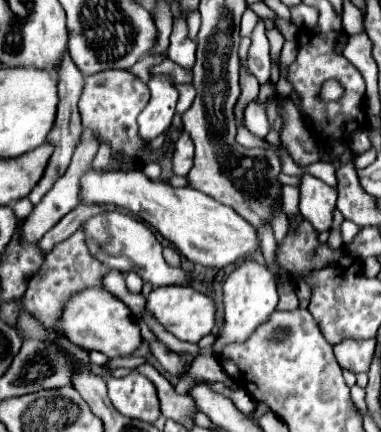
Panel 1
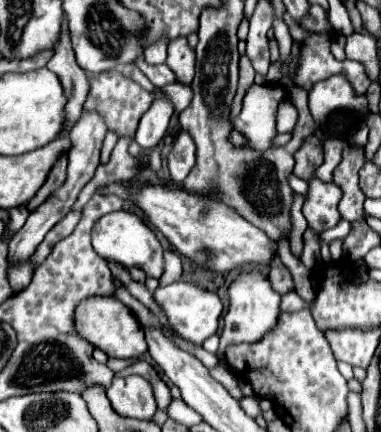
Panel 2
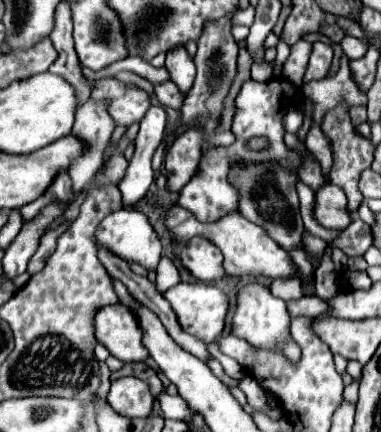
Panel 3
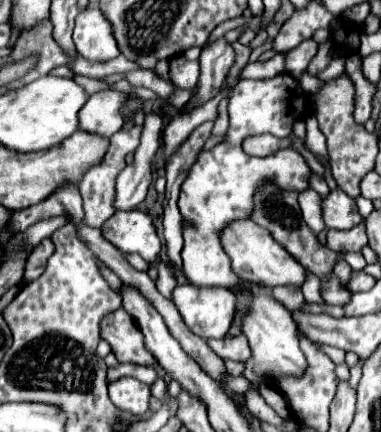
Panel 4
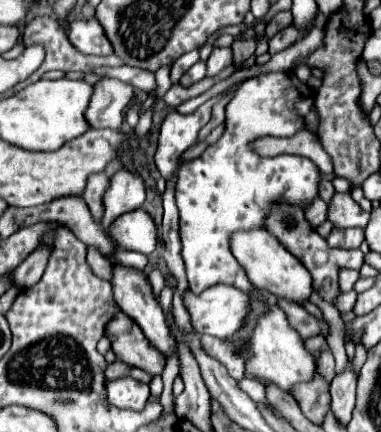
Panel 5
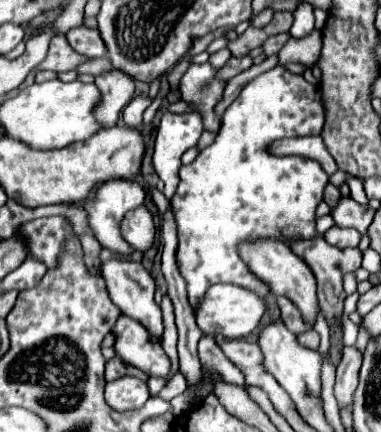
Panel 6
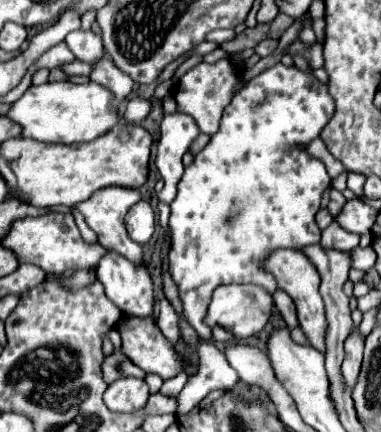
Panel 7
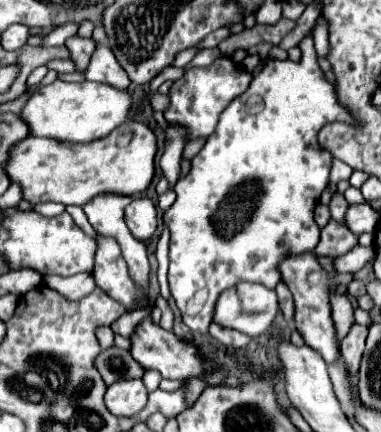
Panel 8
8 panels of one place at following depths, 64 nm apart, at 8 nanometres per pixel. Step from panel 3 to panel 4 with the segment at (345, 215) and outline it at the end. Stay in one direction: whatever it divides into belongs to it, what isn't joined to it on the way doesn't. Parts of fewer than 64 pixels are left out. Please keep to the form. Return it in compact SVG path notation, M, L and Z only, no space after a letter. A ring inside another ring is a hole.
M332 190L322 200L322 210L324 210L326 228L348 230L348 228L364 222L364 218L358 214L356 202L346 192L340 192L340 190Z

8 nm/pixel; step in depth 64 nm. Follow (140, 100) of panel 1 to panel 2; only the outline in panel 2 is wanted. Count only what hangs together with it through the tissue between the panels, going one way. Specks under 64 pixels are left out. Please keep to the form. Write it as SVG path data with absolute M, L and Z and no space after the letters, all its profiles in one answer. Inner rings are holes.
M102 72L90 78L90 94L84 104L86 110L96 110L104 116L106 124L110 130L118 132L118 136L134 136L140 116L150 108L152 104L152 94L140 88L136 82L124 78L120 72Z

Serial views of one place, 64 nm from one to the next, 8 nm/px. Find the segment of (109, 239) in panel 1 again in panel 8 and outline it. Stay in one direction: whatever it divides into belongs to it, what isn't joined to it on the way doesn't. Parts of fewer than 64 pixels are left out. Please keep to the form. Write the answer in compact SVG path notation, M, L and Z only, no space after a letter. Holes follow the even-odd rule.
M134 198L126 208L126 224L138 240L148 240L158 226L156 206L150 198Z

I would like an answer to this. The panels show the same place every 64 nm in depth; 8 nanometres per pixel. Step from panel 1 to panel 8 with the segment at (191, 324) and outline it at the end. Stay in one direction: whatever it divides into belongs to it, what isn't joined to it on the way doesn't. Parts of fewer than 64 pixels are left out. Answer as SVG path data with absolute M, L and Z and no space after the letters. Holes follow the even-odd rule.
M244 282L220 294L214 322L248 336L260 336L272 326L278 312L278 296L272 288Z

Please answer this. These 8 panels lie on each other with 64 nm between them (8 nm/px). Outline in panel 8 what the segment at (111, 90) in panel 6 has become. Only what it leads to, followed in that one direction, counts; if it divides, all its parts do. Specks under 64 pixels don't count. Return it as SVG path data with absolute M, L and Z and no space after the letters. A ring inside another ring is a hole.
M98 44L96 52L92 54L92 60L86 68L86 80L104 82L116 88L128 88L130 80L124 72L124 68L118 64L116 56L112 54L112 48L106 44Z

